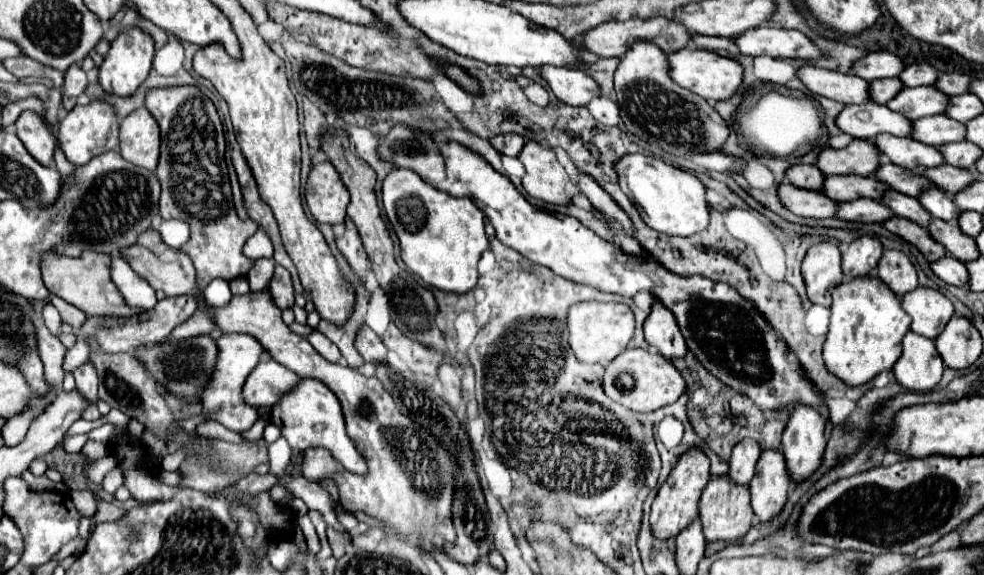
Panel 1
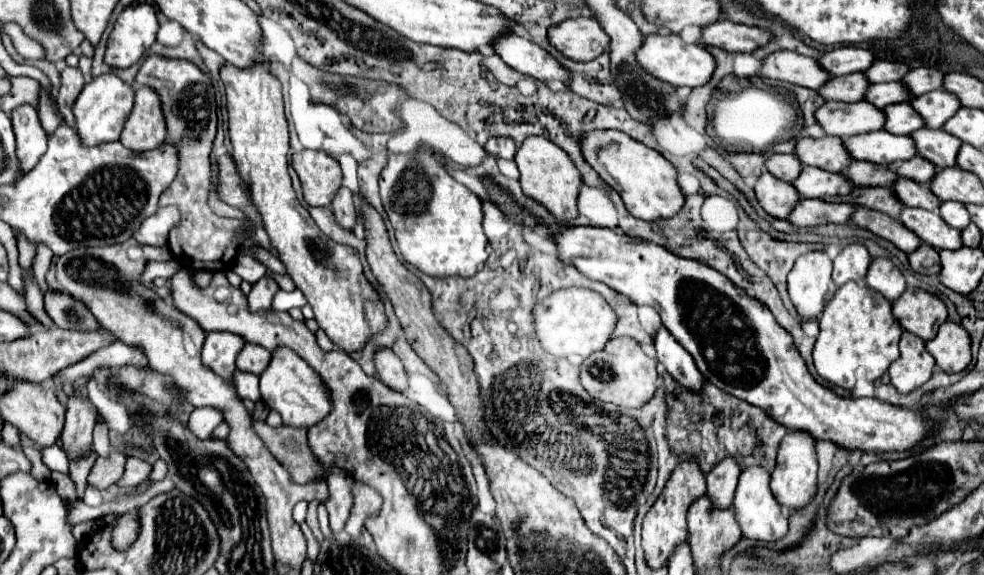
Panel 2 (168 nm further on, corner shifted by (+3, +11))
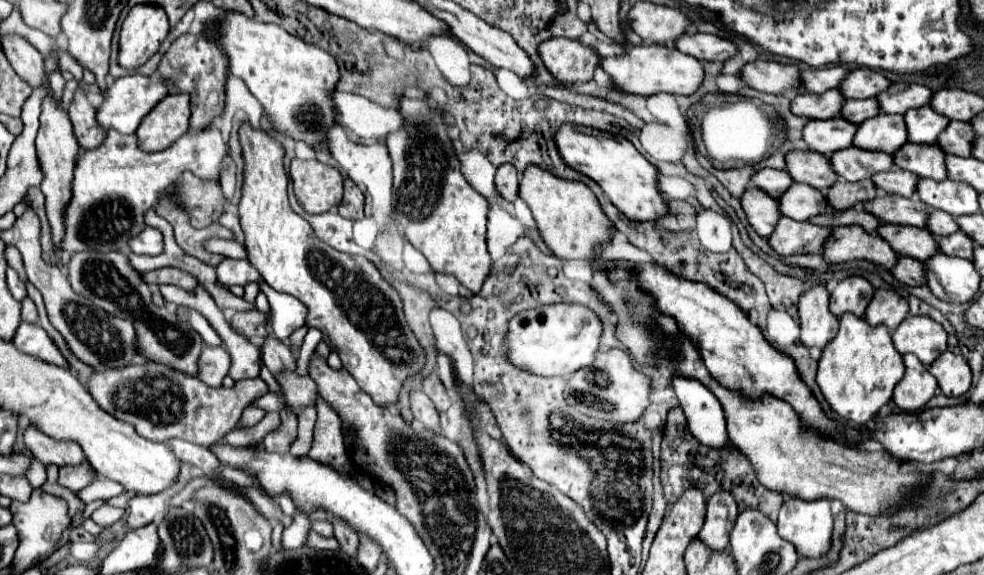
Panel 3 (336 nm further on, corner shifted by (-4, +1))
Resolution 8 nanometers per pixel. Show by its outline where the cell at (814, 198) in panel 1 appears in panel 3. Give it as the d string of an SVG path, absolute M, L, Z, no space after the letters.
M747 186L747 190L743 192L741 208L753 230L765 238L773 232L773 224L777 224L777 220L781 218L781 214L777 212L777 200L757 192L757 188L753 186Z

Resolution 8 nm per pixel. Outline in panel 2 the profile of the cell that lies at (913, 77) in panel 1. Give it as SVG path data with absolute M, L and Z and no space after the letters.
M876 60L870 70L866 70L866 78L876 84L876 82L894 82L902 80L908 74L908 66L900 62L888 62L888 60Z

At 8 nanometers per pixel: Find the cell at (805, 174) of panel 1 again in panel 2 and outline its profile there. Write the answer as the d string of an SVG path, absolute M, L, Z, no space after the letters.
M772 154L766 160L766 170L784 182L794 182L802 172L802 164L794 154Z

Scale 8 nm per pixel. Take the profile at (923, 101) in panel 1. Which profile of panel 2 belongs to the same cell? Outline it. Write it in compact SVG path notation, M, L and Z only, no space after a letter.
M886 82L886 84L872 84L870 90L866 92L866 100L874 102L874 106L878 108L886 108L890 104L898 104L898 102L908 102L914 98L914 94L910 92L910 88L904 82Z

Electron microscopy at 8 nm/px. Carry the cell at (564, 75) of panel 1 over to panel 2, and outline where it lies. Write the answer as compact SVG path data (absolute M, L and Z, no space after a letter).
M510 32L498 38L498 42L494 42L494 52L500 54L500 58L514 70L522 72L524 76L532 76L540 82L560 80L562 84L568 84L572 80L570 70L566 70L554 56L550 56L538 44L530 42L528 36L522 36L518 32Z

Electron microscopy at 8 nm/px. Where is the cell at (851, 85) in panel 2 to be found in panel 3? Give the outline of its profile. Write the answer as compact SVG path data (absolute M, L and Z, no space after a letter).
M829 90L823 94L797 94L795 100L791 102L791 112L795 116L805 116L809 120L825 120L825 118L835 118L841 112L841 96L837 96L837 90Z

